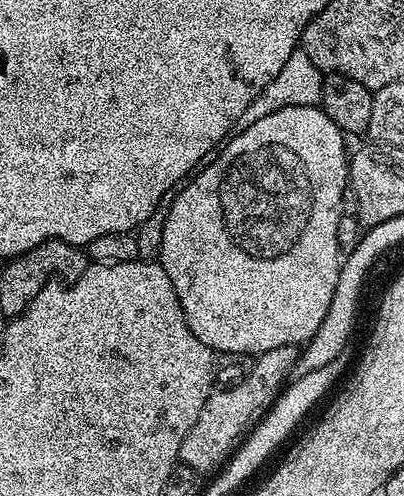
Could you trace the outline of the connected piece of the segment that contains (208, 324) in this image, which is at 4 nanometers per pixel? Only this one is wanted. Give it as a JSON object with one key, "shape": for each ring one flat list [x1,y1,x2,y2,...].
{"shape":[[289,106,282,108,253,122,253,126,236,131,226,141,222,151,206,165,208,168,204,167,196,171,174,193,175,201,172,202,171,208,166,209,165,234,161,234,161,246,157,260,163,265,165,274,169,274,169,282,173,282,173,290,177,294,189,330,193,330,195,337,206,348,219,354,224,352,258,354,265,350,277,350,277,346,289,346,290,344,303,346,313,340,333,300,341,265,339,220,341,221,343,216,343,195,349,190,349,151,347,152,346,142,348,143,345,133,329,119,322,107]]}

